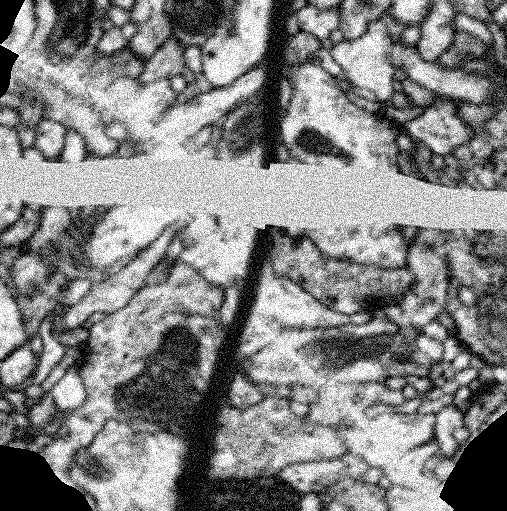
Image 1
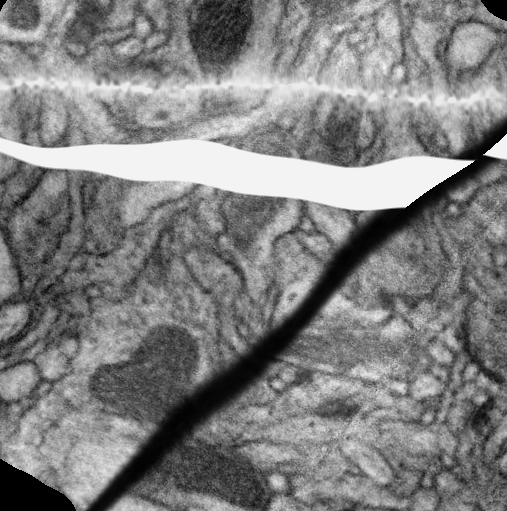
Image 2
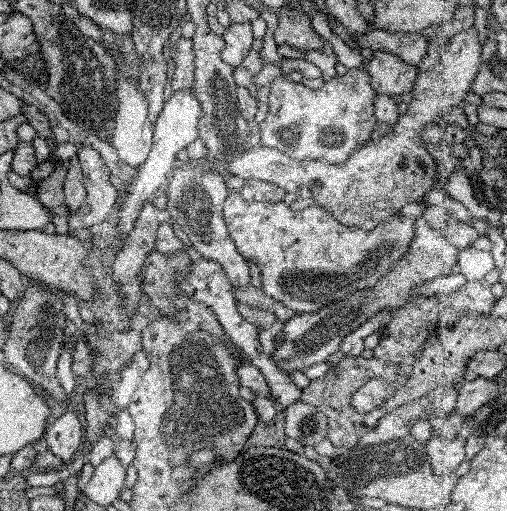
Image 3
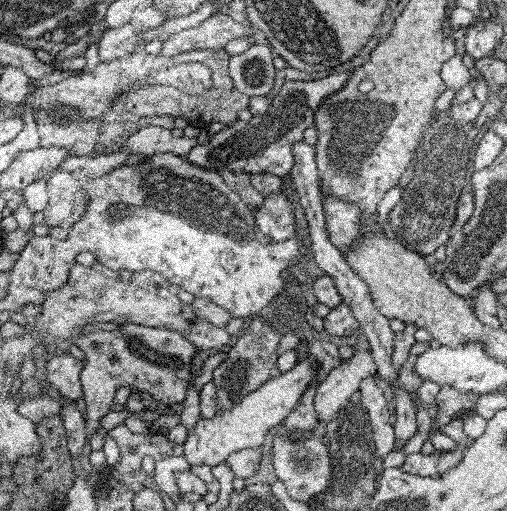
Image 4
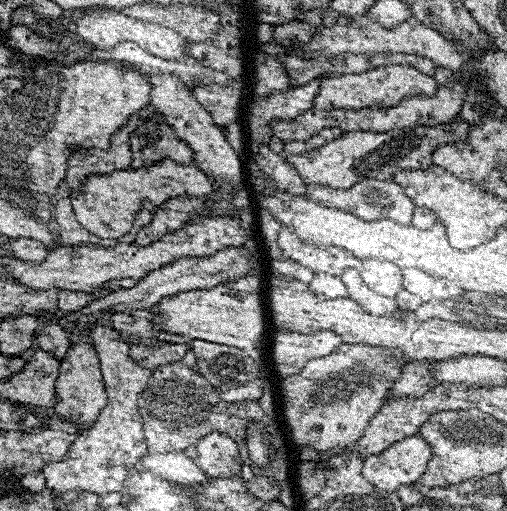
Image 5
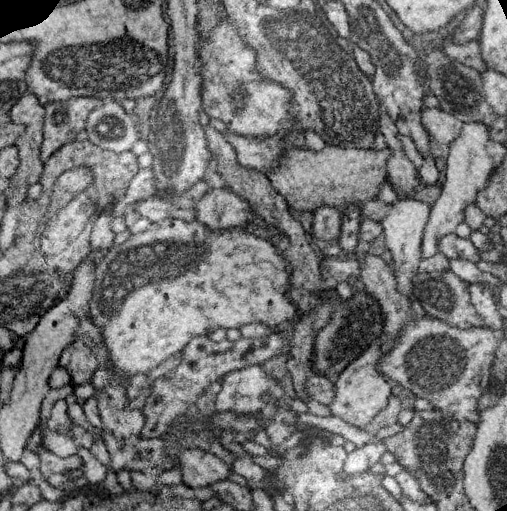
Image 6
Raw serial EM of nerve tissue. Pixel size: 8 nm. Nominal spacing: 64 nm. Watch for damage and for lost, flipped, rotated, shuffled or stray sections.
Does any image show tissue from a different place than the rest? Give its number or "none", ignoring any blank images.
5

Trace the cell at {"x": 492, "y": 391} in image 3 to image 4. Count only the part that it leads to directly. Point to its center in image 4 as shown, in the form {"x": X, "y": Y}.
{"x": 116, "y": 43}

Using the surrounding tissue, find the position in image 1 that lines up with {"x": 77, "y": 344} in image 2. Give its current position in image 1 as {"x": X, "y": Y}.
{"x": 90, "y": 371}

